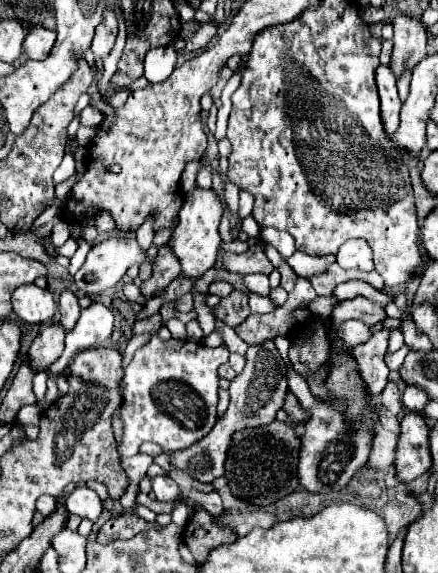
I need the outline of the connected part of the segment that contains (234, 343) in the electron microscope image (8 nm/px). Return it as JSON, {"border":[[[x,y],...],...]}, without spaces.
{"border":[[[215,318],[215,330],[221,334],[223,338],[223,344],[233,350],[233,352],[239,352],[239,354],[245,354],[245,350],[249,348],[247,342],[243,342],[239,338],[239,334],[231,328],[231,326],[225,326],[225,322],[219,322],[219,318]]]}

